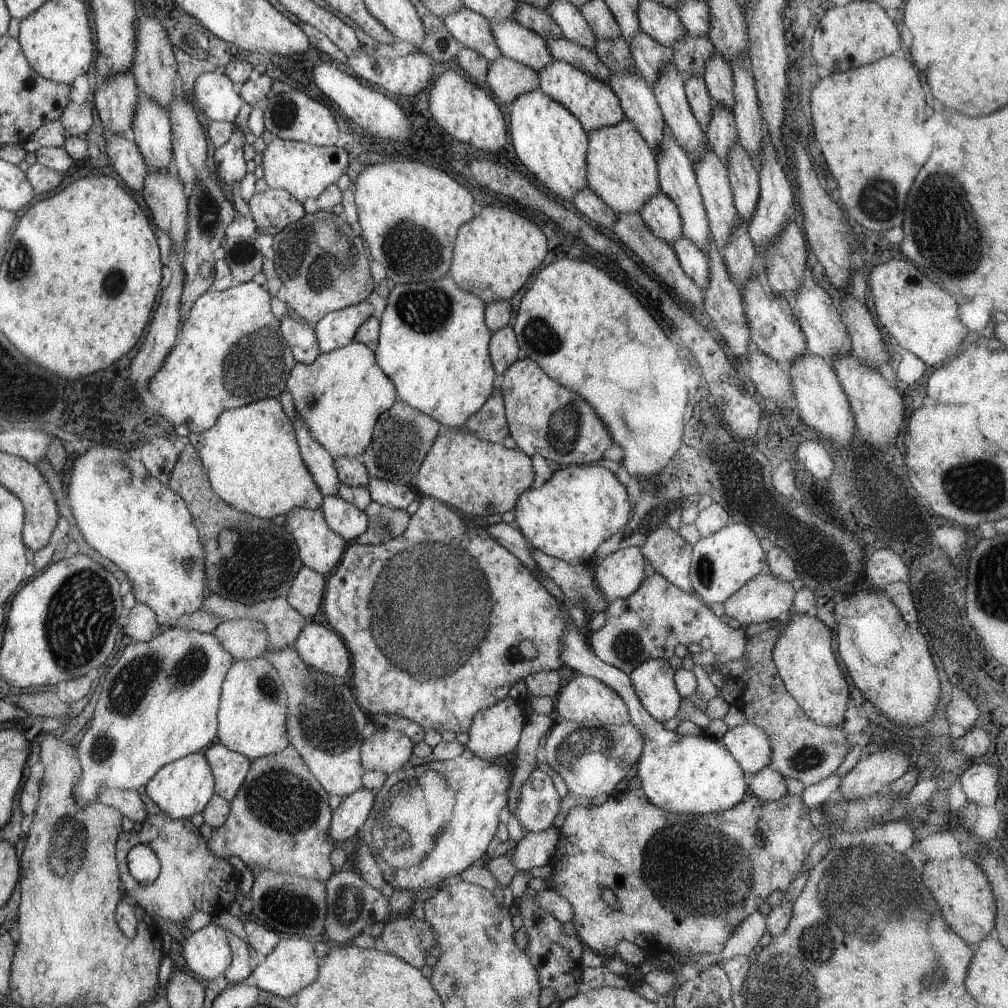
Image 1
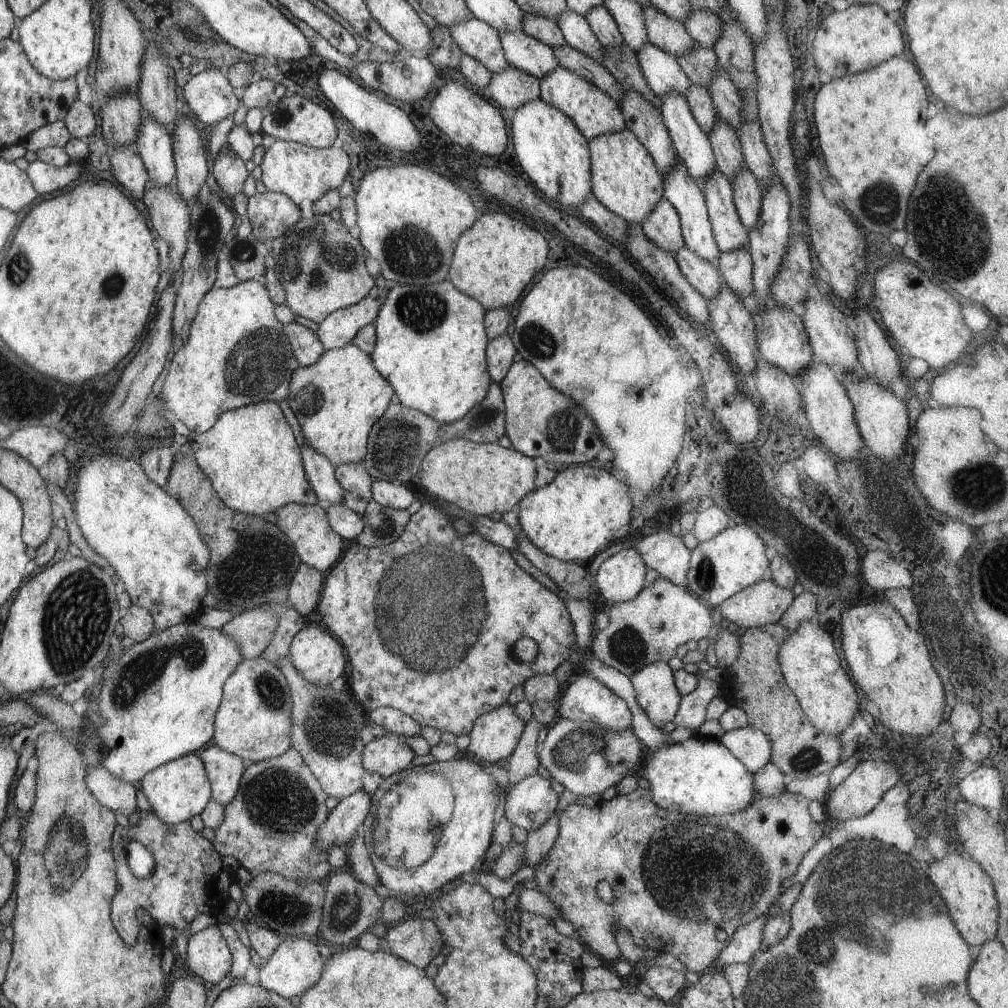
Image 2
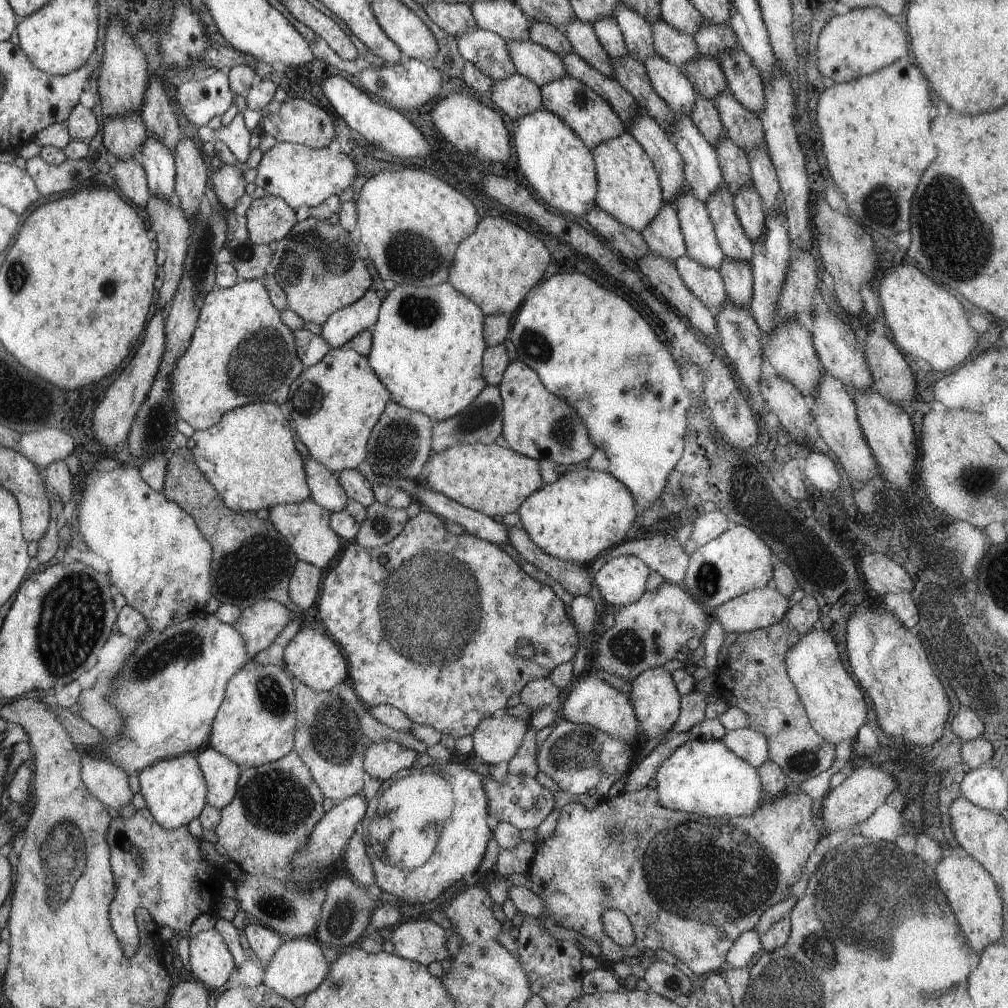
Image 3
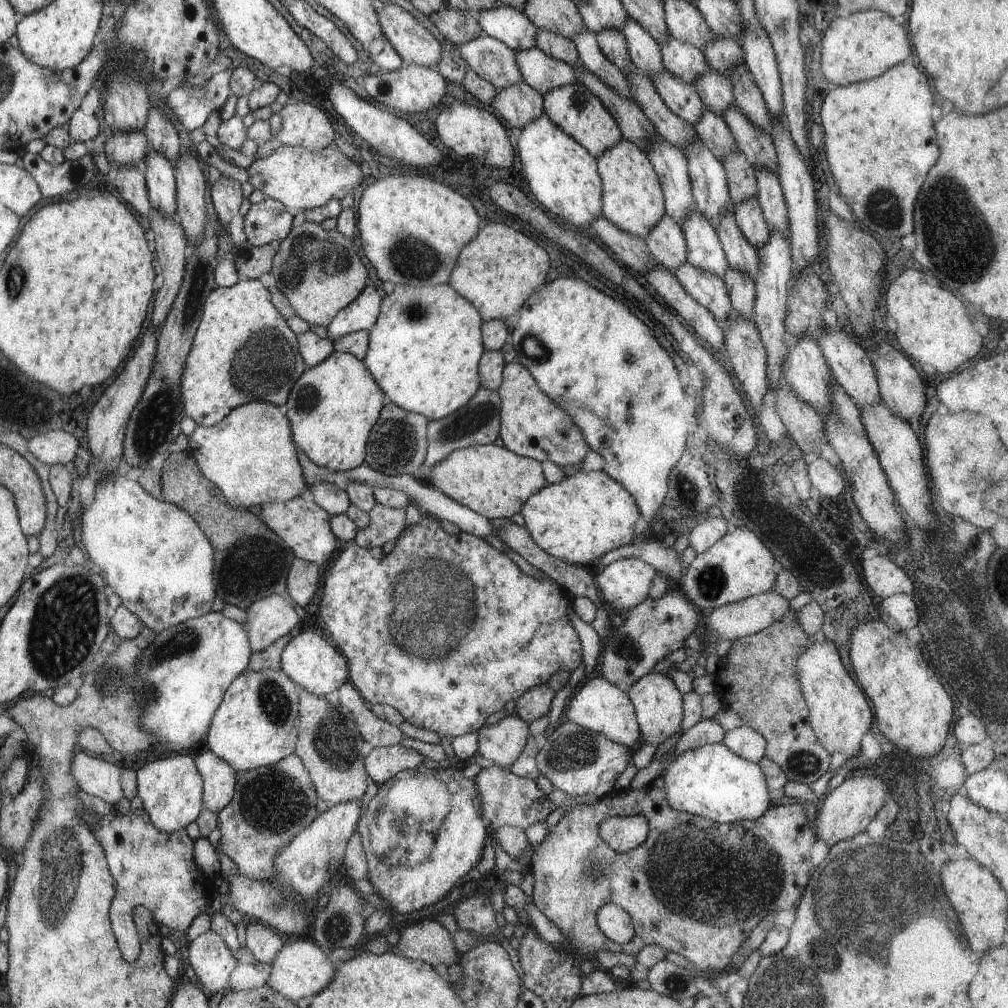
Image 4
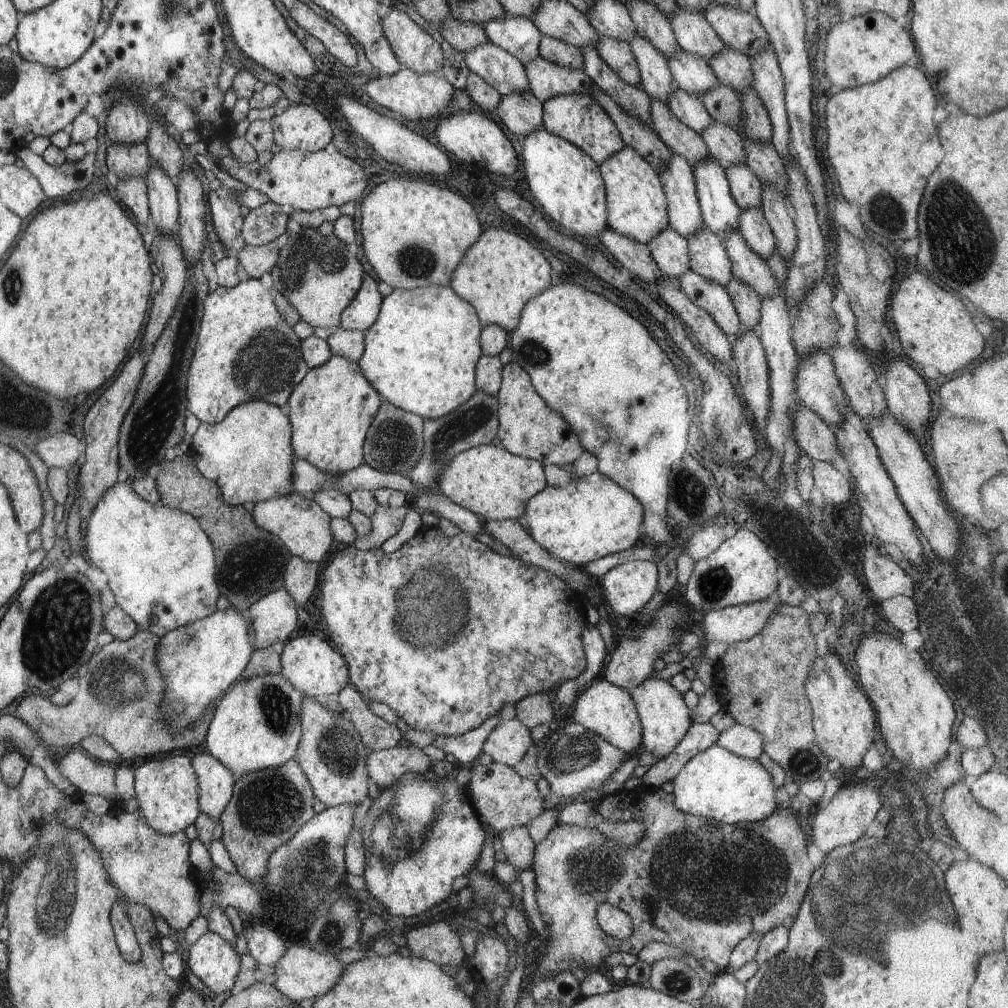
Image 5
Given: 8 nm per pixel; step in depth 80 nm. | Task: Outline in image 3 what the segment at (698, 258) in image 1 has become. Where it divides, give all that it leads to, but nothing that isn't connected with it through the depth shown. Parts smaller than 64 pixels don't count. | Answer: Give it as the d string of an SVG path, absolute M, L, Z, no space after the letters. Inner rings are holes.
M690 256L676 258L674 266L682 278L682 282L690 288L690 292L714 313L722 308L728 298L722 276L718 269L702 266Z

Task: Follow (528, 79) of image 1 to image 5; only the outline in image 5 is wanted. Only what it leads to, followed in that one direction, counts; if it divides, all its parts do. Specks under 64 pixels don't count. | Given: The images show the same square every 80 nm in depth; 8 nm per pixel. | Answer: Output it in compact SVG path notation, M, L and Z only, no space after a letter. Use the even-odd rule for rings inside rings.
M520 91L501 98L496 114L510 132L526 138L543 126L543 103L531 92Z

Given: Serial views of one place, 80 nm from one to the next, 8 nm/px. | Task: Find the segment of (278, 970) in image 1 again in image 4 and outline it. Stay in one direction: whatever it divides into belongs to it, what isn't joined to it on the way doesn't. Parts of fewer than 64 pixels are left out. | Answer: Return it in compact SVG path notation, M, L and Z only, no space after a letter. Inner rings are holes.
M286 940L271 966L267 984L286 998L292 998L294 1002L321 993L333 981L335 975L335 970L328 970L328 956L308 940L296 940L296 942Z

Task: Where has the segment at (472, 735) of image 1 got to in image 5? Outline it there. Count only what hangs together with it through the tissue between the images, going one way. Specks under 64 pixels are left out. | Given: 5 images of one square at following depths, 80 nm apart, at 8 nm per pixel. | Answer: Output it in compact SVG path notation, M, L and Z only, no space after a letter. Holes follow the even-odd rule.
M515 717L498 724L492 730L484 743L483 752L488 754L494 763L504 763L514 768L534 744L536 742L531 737L531 729Z

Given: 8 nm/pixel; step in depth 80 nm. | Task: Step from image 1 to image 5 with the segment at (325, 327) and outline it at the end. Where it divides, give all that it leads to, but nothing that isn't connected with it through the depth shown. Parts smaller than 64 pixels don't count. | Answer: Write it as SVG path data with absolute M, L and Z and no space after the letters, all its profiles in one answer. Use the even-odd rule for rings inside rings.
M363 274L362 286L352 302L342 311L338 328L364 332L376 322L383 299L377 286L378 282L370 274Z

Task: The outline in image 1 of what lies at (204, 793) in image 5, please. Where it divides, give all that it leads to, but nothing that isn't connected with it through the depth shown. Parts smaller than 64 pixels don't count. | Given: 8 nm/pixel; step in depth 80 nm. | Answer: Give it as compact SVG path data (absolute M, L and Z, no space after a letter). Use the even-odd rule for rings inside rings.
M220 742L210 746L205 756L210 762L210 767L213 768L214 779L217 780L216 793L231 802L245 784L253 760L244 754L228 750Z

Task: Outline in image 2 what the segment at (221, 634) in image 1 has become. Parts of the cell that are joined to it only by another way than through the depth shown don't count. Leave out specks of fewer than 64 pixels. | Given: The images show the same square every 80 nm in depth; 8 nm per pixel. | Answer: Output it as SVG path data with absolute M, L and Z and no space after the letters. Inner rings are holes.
M269 603L258 606L254 610L246 610L246 612L238 612L232 617L222 628L234 642L241 647L241 653L245 659L257 659L265 652L266 648L273 642L276 636L276 628L278 624L277 614L269 607Z

